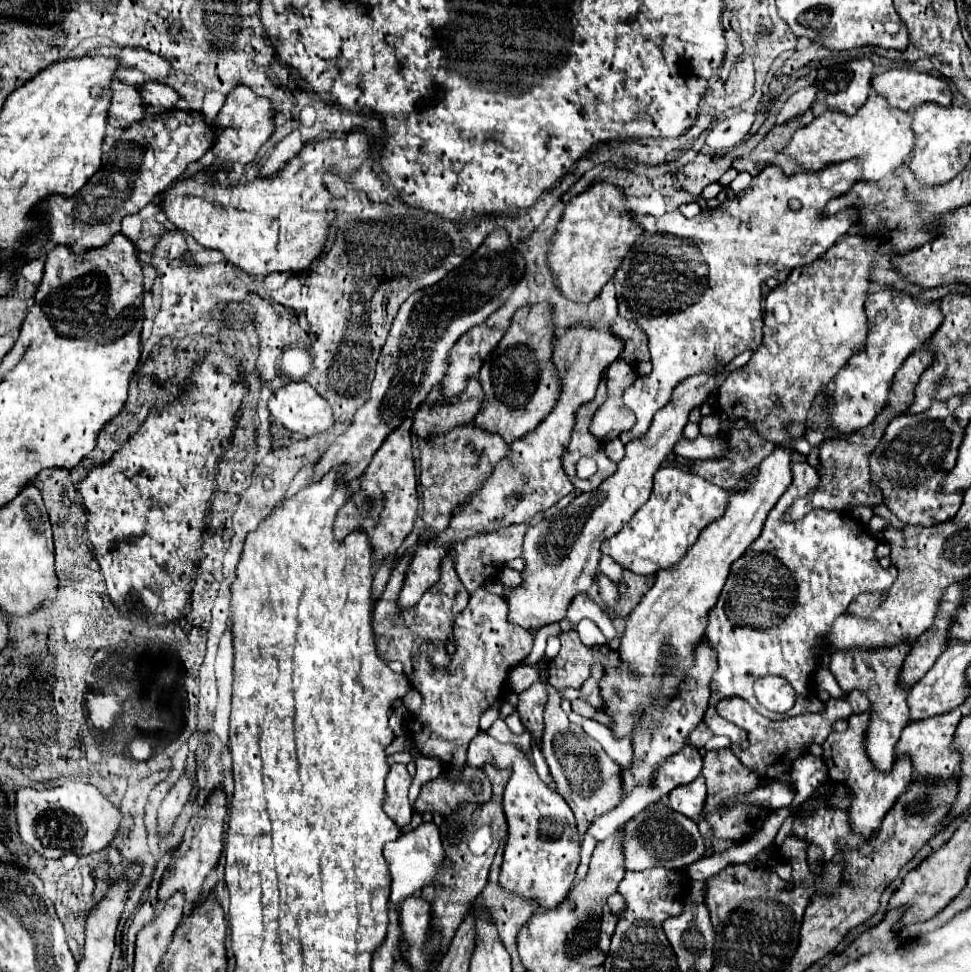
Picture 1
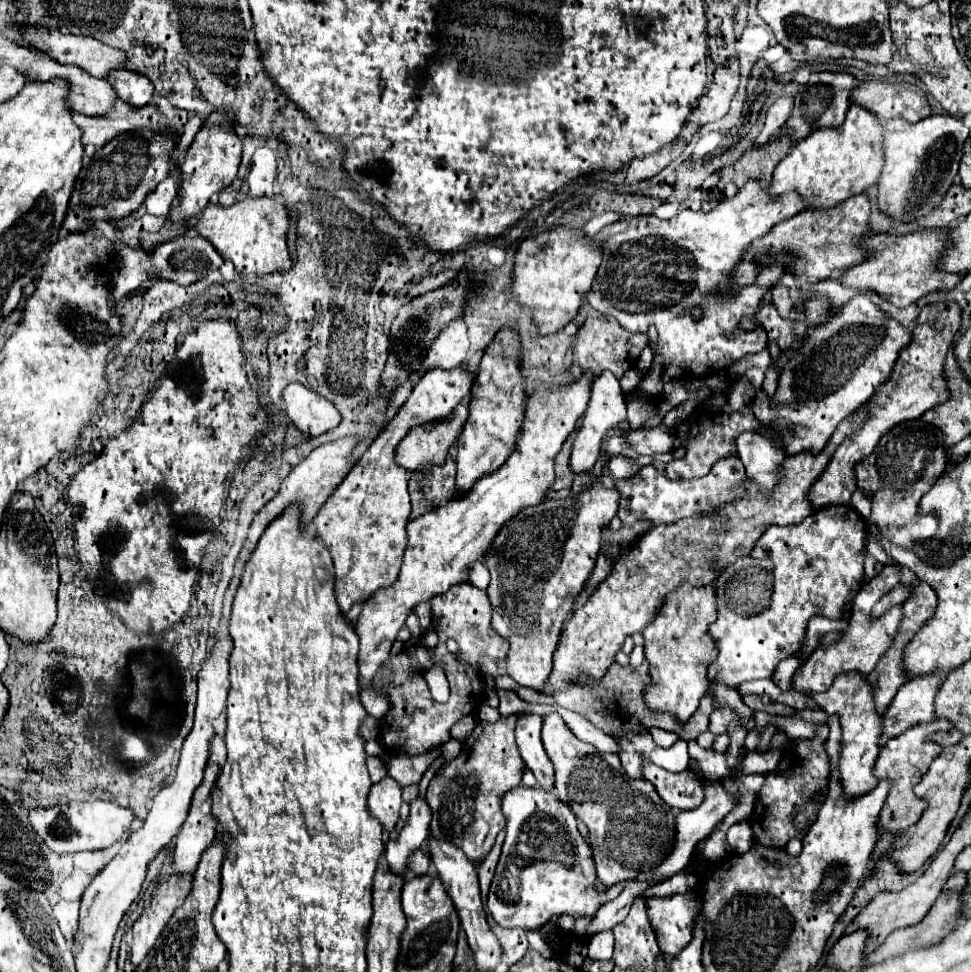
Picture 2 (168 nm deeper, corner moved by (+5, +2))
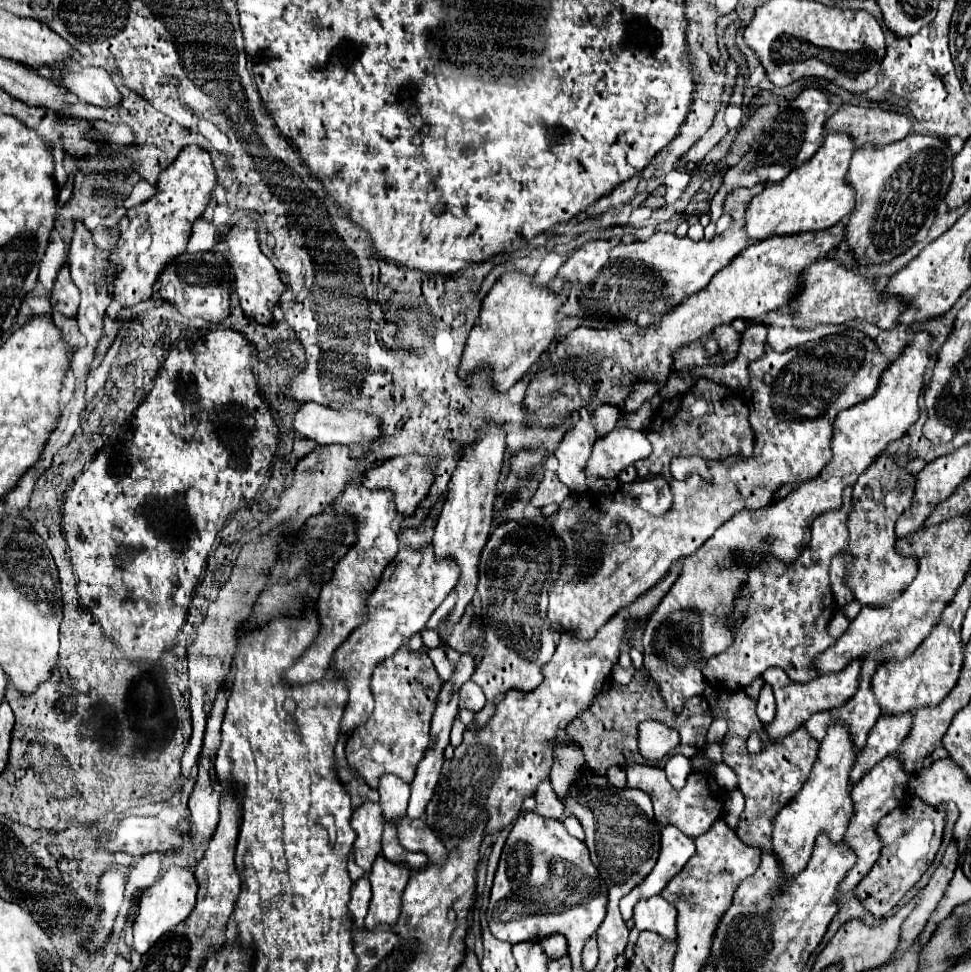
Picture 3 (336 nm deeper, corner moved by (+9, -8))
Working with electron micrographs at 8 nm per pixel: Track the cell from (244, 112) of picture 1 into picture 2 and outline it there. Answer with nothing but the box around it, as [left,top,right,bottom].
[141,109,243,251]

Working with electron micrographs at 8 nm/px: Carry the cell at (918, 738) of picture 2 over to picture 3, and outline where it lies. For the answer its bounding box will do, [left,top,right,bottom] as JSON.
[839,755,909,895]

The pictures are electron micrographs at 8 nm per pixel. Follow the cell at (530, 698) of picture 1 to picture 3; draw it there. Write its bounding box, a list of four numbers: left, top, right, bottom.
[535,779,565,819]

